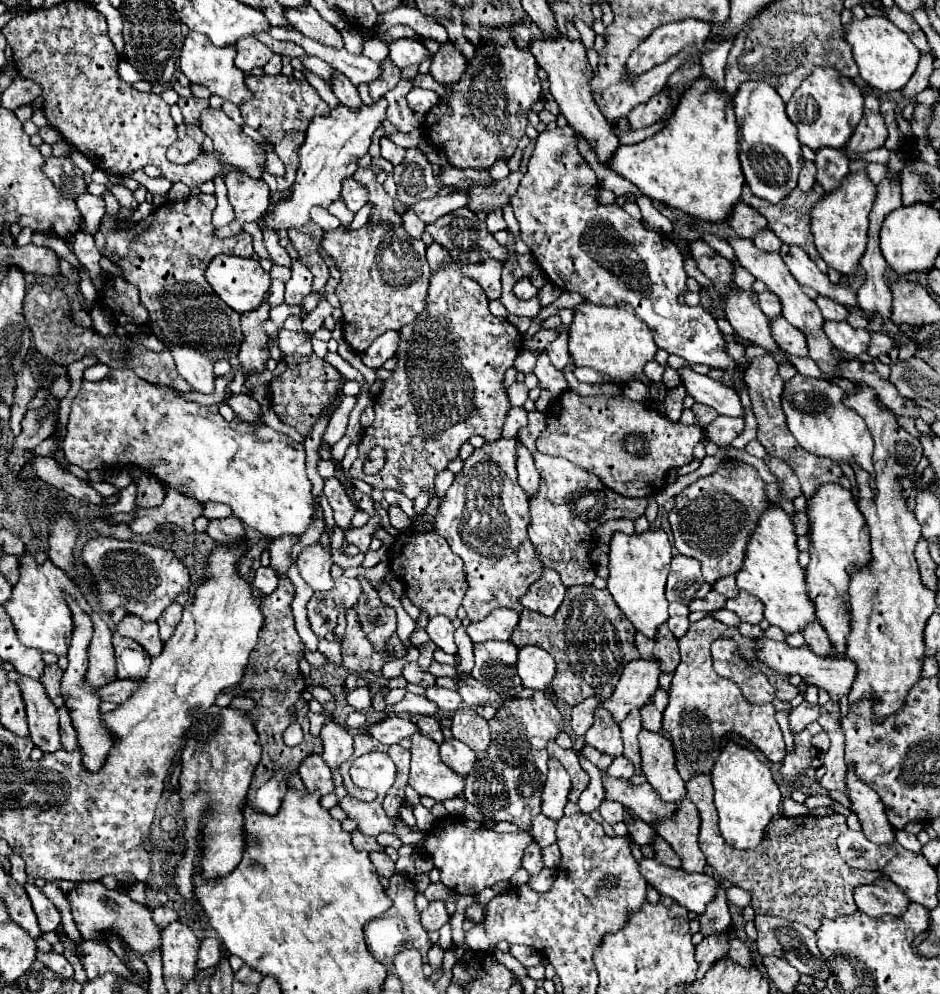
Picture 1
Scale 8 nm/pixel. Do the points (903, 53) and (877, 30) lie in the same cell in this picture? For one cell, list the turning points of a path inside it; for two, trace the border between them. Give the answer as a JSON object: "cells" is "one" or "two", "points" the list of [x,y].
{"cells":"one","points":[[875,42]]}

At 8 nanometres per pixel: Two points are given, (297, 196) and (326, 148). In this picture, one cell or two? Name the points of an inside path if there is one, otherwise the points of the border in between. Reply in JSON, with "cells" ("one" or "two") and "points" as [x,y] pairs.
{"cells":"one","points":[[313,172]]}

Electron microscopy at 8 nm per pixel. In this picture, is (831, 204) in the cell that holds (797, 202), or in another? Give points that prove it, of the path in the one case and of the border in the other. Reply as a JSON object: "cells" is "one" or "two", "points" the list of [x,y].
{"cells":"two","points":[[827,192],[826,196],[812,209],[811,230],[816,249],[829,268]]}

